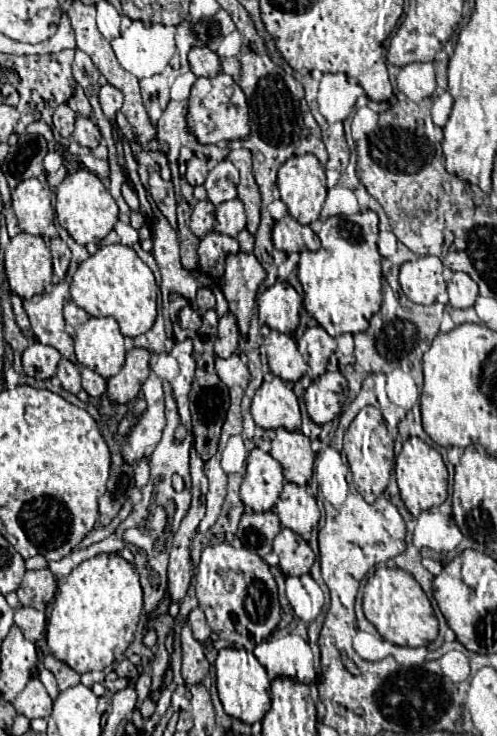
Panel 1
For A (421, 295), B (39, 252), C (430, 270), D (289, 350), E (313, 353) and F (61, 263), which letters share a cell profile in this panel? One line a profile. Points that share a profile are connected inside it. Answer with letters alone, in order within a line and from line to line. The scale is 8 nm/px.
A C
B
D
E
F

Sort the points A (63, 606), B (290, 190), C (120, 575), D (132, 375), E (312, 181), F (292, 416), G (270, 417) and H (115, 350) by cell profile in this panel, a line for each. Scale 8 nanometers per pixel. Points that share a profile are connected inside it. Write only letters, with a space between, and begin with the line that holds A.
A C
B E
D
F G
H

